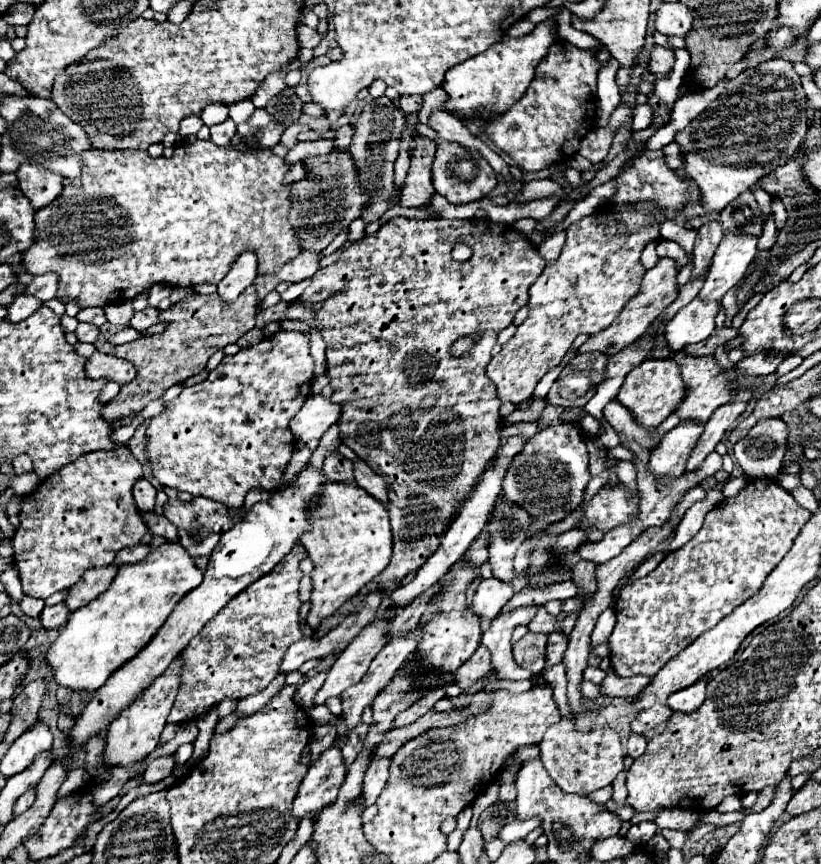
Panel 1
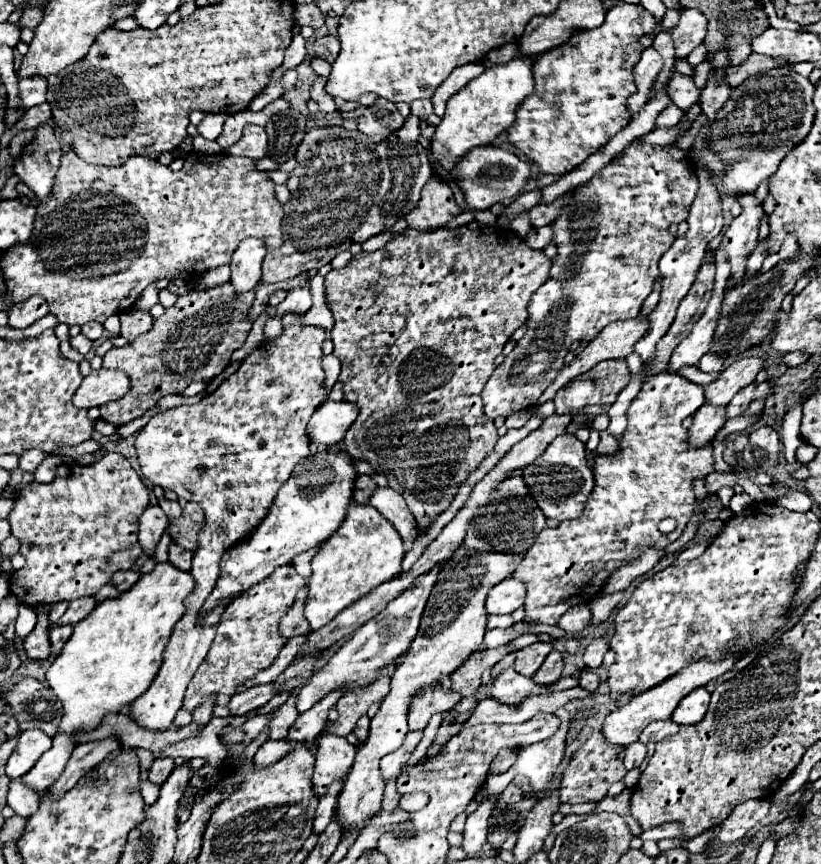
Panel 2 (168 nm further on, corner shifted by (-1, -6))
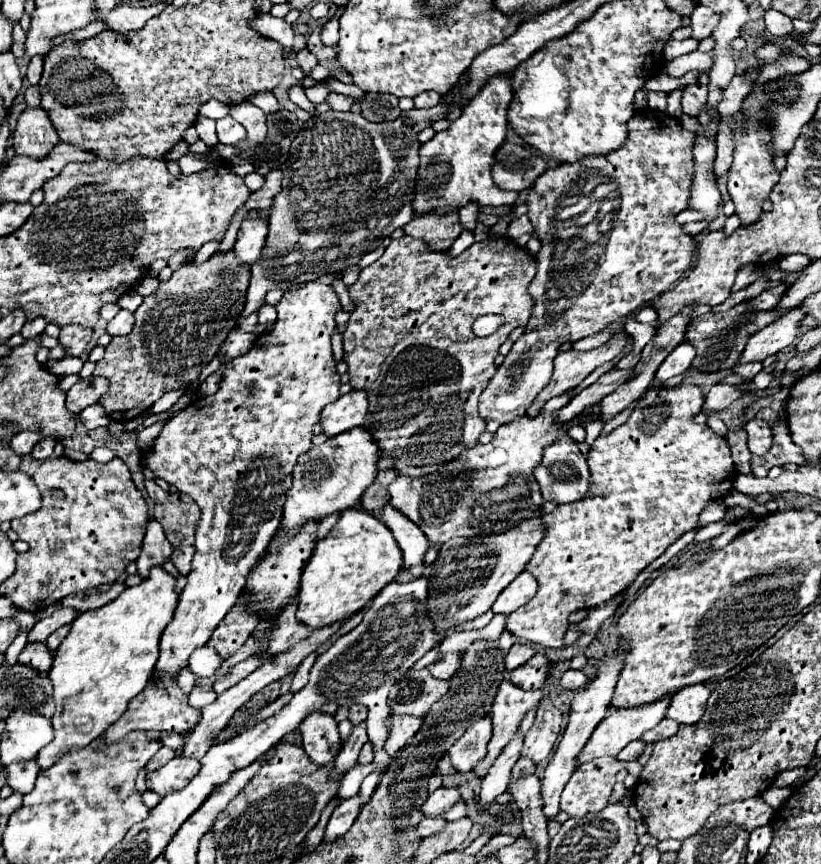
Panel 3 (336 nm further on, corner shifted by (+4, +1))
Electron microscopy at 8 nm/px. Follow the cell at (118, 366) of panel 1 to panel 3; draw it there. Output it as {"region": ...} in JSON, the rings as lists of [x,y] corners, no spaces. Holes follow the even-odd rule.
{"region":[[[91,376],[87,380],[79,380],[67,392],[67,408],[73,414],[81,414],[87,406],[99,402],[99,398],[109,390],[109,382],[101,376]]]}

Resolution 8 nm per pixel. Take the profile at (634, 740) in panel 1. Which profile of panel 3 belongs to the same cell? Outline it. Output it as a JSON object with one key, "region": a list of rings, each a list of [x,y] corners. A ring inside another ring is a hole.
{"region":[[[635,740],[635,742],[627,744],[617,758],[623,760],[623,762],[631,762],[631,760],[637,760],[643,754],[643,750],[645,750],[645,742],[643,740]]]}

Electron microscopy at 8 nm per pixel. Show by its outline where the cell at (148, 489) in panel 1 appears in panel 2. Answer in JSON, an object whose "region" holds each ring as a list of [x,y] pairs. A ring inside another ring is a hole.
{"region":[[[148,505],[138,517],[138,541],[144,553],[154,555],[154,549],[160,541],[160,535],[168,527],[168,517],[162,513],[158,505]]]}

